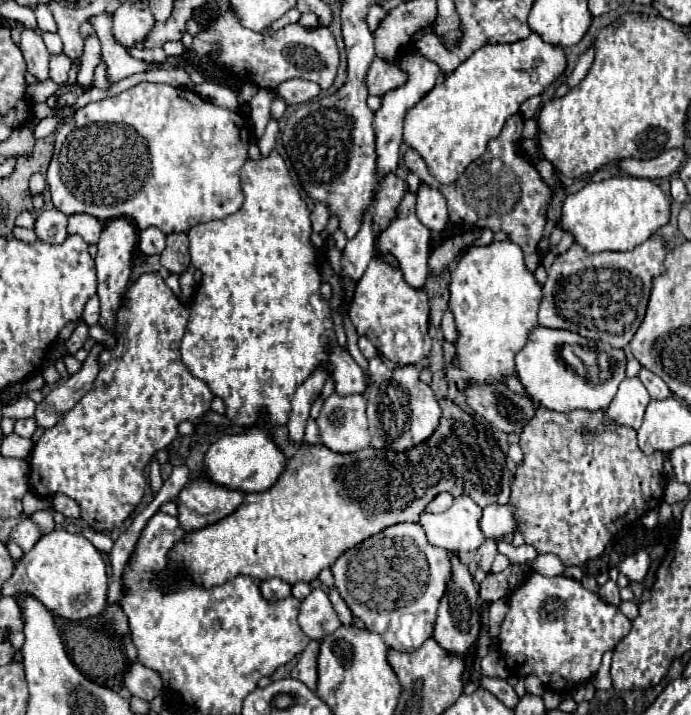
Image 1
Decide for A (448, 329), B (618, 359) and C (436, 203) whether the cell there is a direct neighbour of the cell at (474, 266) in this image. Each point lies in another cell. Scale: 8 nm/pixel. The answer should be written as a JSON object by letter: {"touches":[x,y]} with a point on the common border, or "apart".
{"A":{"touches":[455,324]},"B":{"touches":[520,349]},"C":"apart"}

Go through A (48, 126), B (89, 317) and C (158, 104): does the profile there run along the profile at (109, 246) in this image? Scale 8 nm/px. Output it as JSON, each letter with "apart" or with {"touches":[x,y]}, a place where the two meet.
{"A":"apart","B":{"touches":[99,307]},"C":{"touches":[126,217]}}

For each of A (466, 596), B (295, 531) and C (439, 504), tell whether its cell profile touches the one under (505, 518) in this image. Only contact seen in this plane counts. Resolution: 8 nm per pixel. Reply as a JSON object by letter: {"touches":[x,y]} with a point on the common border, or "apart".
{"A":"apart","B":{"touches":[495,503]},"C":"apart"}

